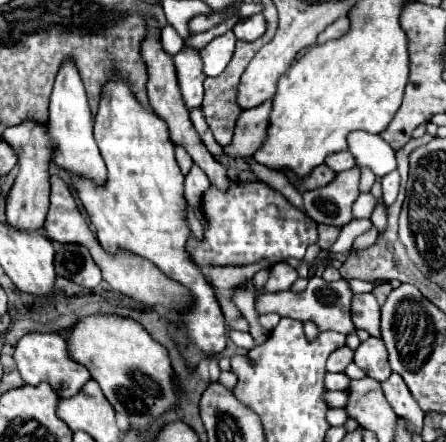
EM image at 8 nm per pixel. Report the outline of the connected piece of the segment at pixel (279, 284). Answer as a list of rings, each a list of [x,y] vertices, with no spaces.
[[[277,263],[271,267],[271,275],[269,275],[269,281],[265,285],[263,291],[259,293],[275,293],[275,291],[287,291],[293,281],[297,279],[297,269],[287,265],[287,263]]]

